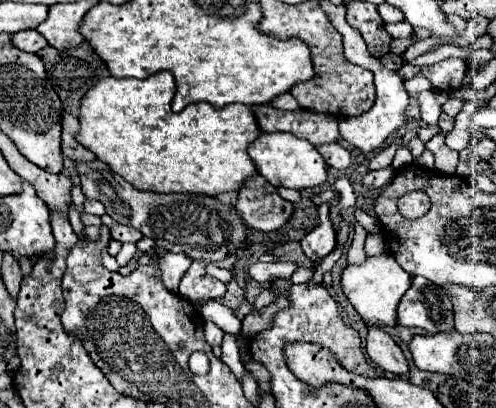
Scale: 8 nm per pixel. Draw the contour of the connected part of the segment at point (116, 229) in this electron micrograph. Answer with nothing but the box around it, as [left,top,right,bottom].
[101,216,143,244]

